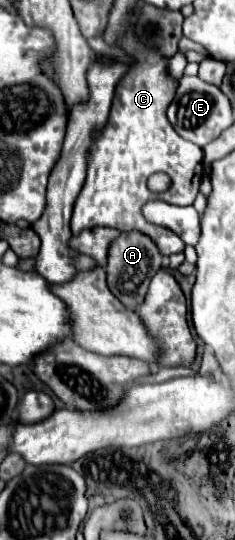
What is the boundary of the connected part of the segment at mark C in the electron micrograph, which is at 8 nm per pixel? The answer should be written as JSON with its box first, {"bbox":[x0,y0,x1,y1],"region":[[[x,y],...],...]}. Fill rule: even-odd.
{"bbox":[70,30,202,258],"region":[[[130,30],[124,34],[120,46],[136,58],[136,64],[130,66],[126,76],[116,86],[110,118],[90,146],[92,152],[88,152],[86,182],[76,198],[70,226],[72,234],[80,234],[80,230],[94,226],[136,230],[152,238],[162,256],[168,258],[174,252],[182,252],[184,242],[174,232],[148,224],[142,216],[142,206],[148,200],[164,200],[176,206],[192,204],[202,178],[202,148],[180,138],[166,118],[166,108],[178,86],[166,72],[166,60],[154,50],[146,50],[136,44]],[[154,172],[164,172],[170,176],[172,184],[166,192],[154,194],[148,188],[148,178]]]}

